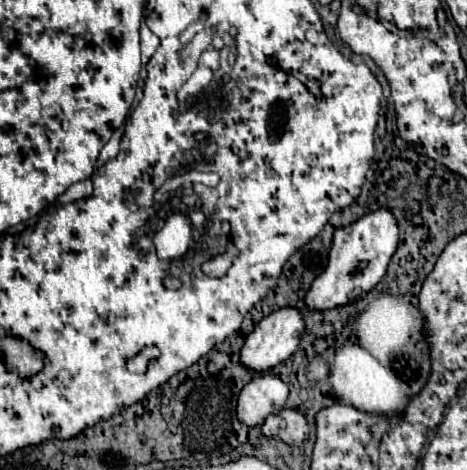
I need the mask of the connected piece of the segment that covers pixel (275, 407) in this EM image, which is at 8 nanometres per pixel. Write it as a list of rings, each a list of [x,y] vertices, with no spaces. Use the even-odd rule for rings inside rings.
[[[259,375],[237,397],[237,419],[247,427],[259,427],[269,415],[277,415],[289,397],[289,387],[277,375]]]

